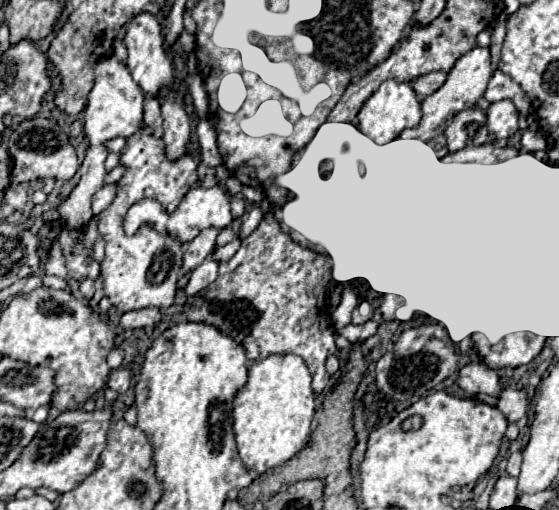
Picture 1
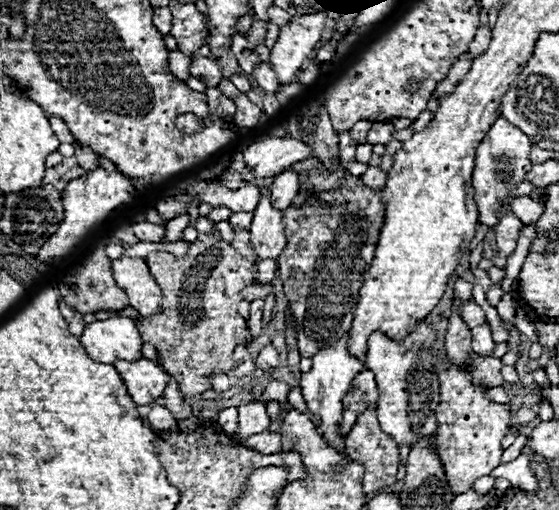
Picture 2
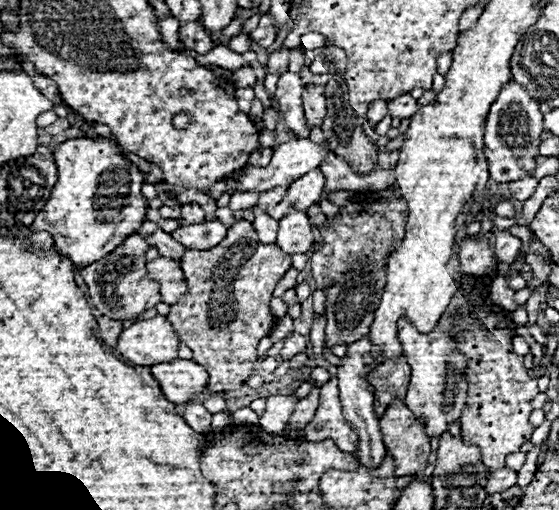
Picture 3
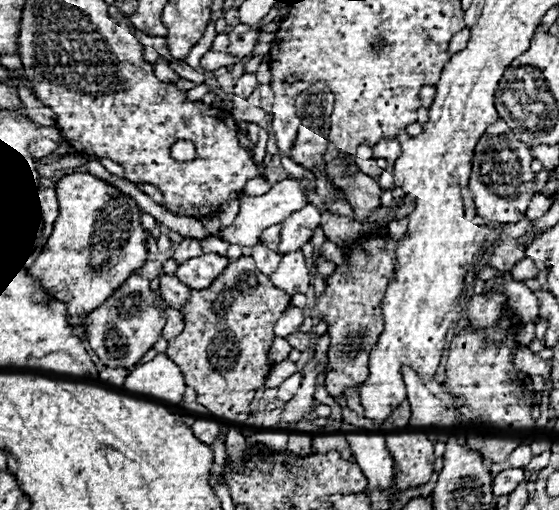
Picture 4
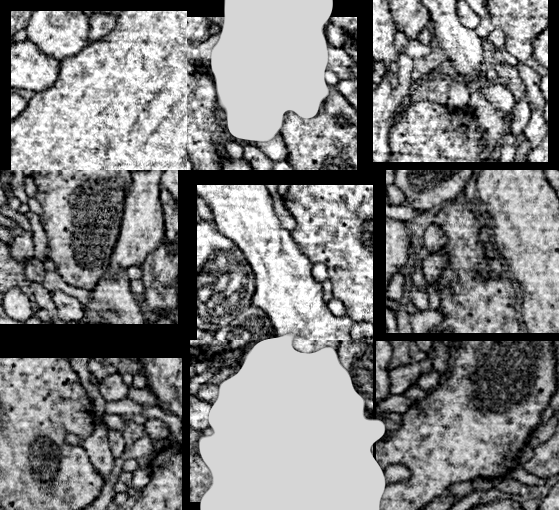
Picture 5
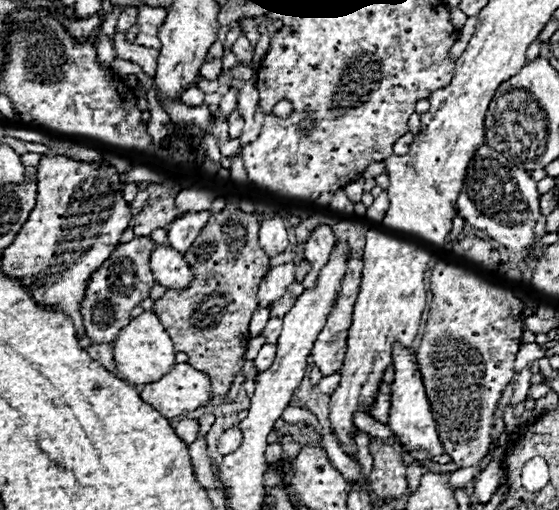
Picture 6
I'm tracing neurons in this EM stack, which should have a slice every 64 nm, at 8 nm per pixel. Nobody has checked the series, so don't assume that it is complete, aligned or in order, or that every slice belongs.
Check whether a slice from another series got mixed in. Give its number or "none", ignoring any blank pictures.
1

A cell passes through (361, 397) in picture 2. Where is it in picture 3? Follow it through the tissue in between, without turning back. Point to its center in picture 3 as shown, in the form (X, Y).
(393, 378)

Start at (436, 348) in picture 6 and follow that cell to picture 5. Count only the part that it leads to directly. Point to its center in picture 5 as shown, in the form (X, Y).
(79, 178)

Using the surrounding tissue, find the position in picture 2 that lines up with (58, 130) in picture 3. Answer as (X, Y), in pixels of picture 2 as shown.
(68, 170)

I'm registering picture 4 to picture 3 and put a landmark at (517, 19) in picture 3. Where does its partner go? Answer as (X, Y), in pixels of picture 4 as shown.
(500, 51)

